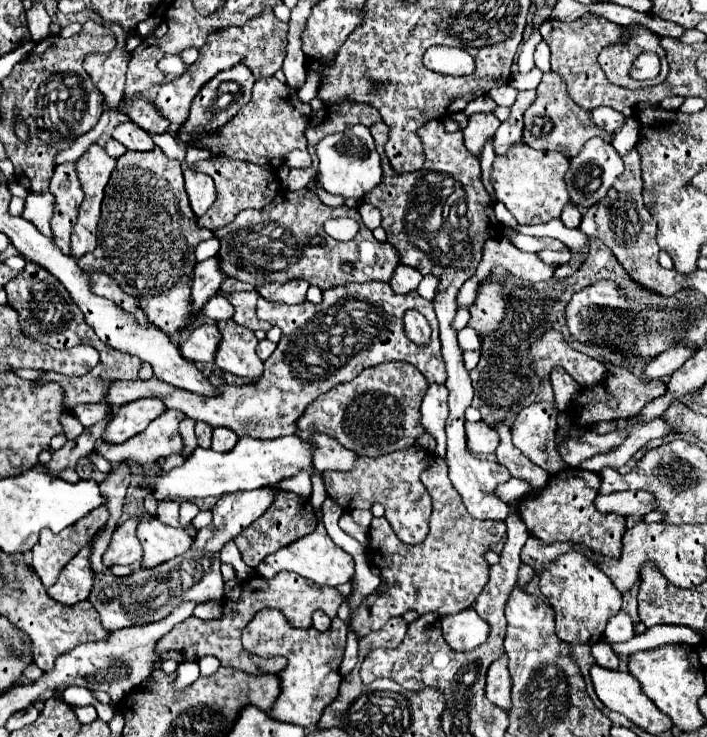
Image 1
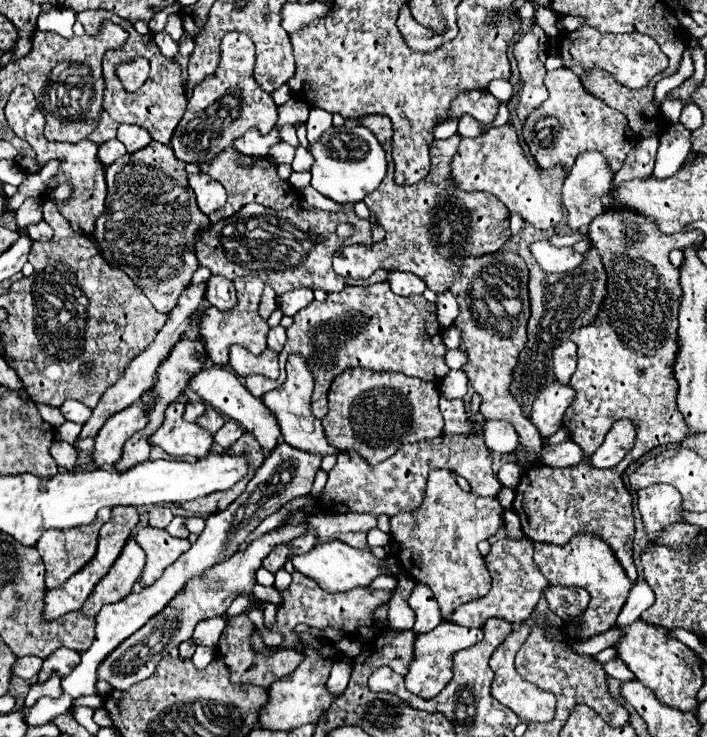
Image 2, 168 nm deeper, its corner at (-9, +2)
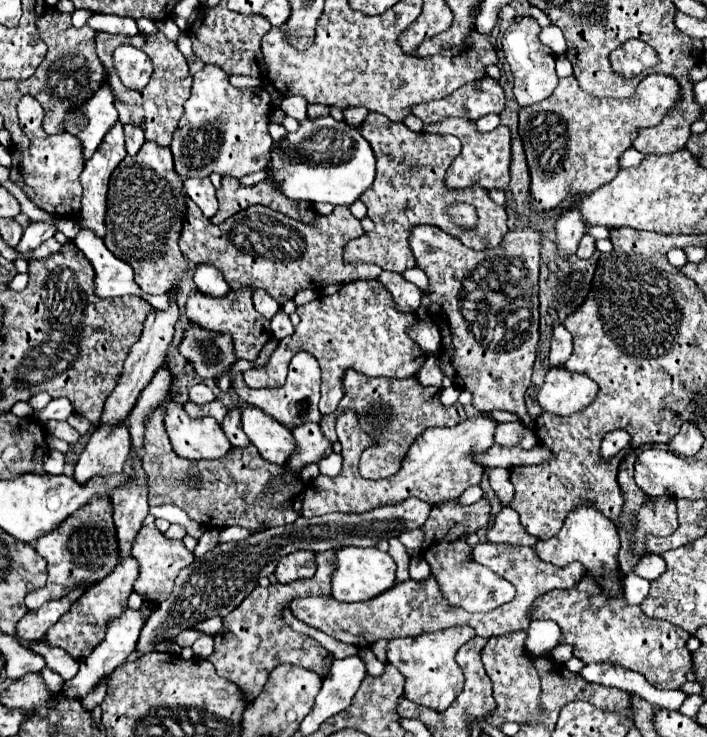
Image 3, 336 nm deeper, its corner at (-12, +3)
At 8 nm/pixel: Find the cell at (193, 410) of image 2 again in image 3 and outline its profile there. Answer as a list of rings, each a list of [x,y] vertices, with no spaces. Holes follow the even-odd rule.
[[[194,384],[192,388],[190,388],[190,402],[194,402],[194,404],[198,404],[198,406],[204,406],[204,404],[208,404],[208,402],[212,402],[212,400],[216,400],[216,396],[214,396],[214,392],[210,390],[210,386],[206,386],[206,384]]]

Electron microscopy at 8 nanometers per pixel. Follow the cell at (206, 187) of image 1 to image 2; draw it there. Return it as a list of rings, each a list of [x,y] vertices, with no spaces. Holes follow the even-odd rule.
[[[197,173],[197,175],[189,175],[187,181],[189,181],[189,187],[197,195],[199,209],[205,215],[209,215],[209,213],[213,213],[213,211],[217,211],[219,207],[225,205],[227,193],[217,181],[213,181],[213,177],[209,177],[205,173]]]

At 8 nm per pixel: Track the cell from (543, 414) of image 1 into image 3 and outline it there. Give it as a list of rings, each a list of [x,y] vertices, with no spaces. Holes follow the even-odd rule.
[[[550,368],[538,392],[538,404],[544,412],[570,416],[586,408],[598,392],[598,384],[588,376],[572,374],[566,368]]]

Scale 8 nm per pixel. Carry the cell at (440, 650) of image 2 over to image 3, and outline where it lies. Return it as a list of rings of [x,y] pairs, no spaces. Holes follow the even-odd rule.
[[[468,626],[446,628],[430,634],[420,634],[414,638],[396,638],[388,644],[388,662],[392,662],[406,678],[404,698],[428,706],[432,710],[446,710],[456,696],[462,692],[464,674],[456,664],[456,652],[474,638],[474,630]]]

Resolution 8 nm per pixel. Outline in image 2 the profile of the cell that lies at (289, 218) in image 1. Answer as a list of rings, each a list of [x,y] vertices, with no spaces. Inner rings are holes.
[[[301,197],[287,209],[275,211],[269,207],[261,207],[257,203],[245,205],[233,217],[225,221],[211,223],[209,229],[203,229],[195,241],[195,255],[199,267],[207,267],[215,275],[223,275],[231,281],[237,277],[259,277],[265,285],[273,287],[277,295],[287,291],[309,287],[309,289],[323,289],[325,293],[341,291],[351,283],[372,285],[387,280],[388,272],[378,269],[366,280],[345,279],[333,271],[331,257],[337,247],[345,243],[363,243],[371,245],[371,223],[365,219],[365,231],[353,231],[351,237],[341,239],[337,237],[335,229],[339,223],[355,225],[359,219],[351,209],[343,211],[321,211],[307,205]],[[271,217],[279,221],[271,221]],[[283,221],[283,223],[281,223]],[[297,227],[297,229],[293,229]]]

